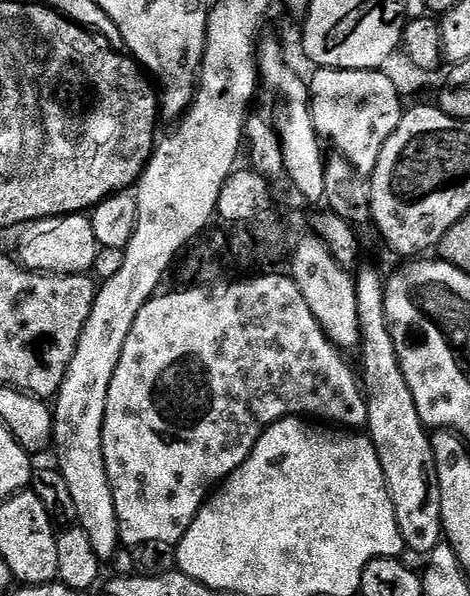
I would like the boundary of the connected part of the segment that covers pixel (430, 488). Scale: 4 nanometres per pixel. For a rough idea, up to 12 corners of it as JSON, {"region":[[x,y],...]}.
{"region":[[357,271],[365,429],[403,547],[443,545],[430,434],[388,332]]}

